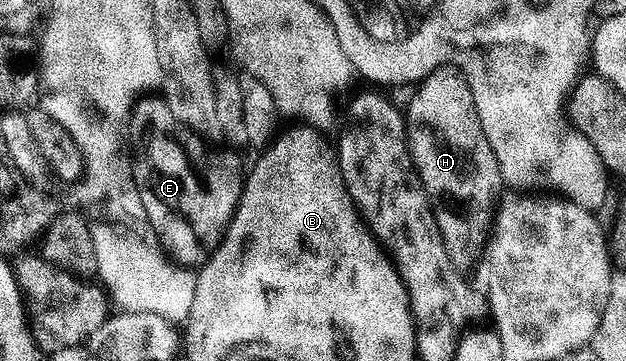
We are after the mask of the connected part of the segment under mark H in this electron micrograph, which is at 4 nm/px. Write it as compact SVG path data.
M441 66L417 83L413 90L410 107L405 107L404 110L406 146L410 149L410 159L414 162L414 173L418 175L422 189L430 197L430 207L434 209L444 248L452 264L459 271L466 272L466 269L469 271L478 262L491 235L496 207L504 190L500 168L488 144L488 136L484 136L484 128L480 128L476 100L472 100L472 88L468 88L468 80L462 75L462 71L454 66Z

